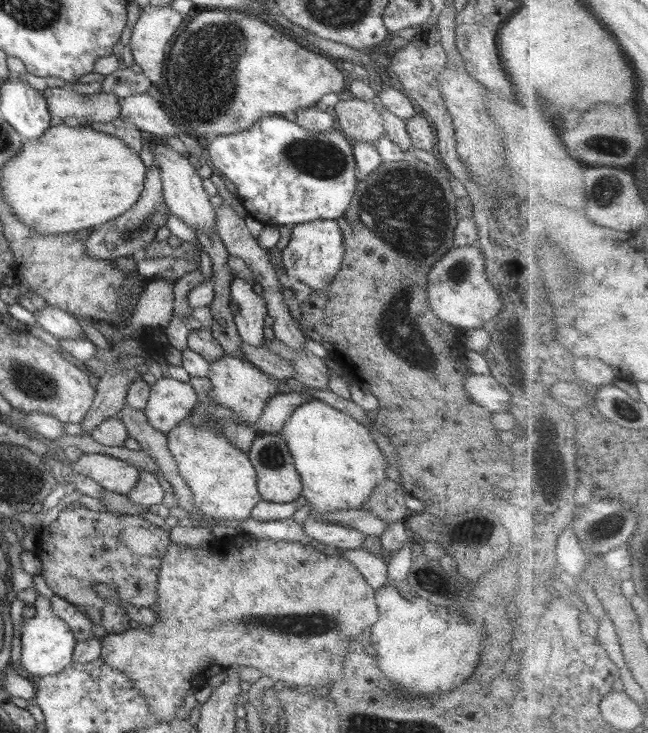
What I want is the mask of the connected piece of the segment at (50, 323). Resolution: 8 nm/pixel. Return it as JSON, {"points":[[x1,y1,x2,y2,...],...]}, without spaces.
{"points":[[47,304,33,314,36,324,57,338,72,338,72,340,86,338,78,319,65,310]]}

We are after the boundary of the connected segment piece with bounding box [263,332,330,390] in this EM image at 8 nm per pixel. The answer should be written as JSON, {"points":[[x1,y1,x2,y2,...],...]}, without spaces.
{"points":[[266,332,263,346,270,348,272,352,276,352,278,356,282,356,284,360,288,360,298,376,298,380,310,388,324,390,328,388,329,378,328,368,324,363,324,359,315,356,307,348,302,351,296,351,290,347,286,347,280,339,275,338,270,332]]}

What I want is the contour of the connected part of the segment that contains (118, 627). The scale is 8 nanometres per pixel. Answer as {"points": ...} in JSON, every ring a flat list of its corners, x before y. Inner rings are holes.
{"points":[[77,502,68,504,49,526,38,531,36,556,42,563,42,573,53,592,82,607,91,620,103,626,109,633,128,630,130,617,120,605,110,604,94,594,96,584,108,584,118,592,122,602,132,606,150,608,158,602,158,572,162,558,171,544,167,530,144,520,139,515,121,515,110,512,94,512],[87,533,100,536,102,552,91,550,86,544]]}

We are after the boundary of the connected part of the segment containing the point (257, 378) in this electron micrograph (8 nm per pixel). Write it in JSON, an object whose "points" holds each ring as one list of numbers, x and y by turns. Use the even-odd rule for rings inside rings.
{"points":[[225,354,222,358,214,360,210,363,210,373,207,377,212,382,212,387,203,397,212,398,214,402,222,404,223,407,234,410,236,414,239,414,242,422,250,427,262,416,262,410,268,400,280,394,274,379,270,379,267,372,254,367,254,364,246,362,246,359,235,356]]}

